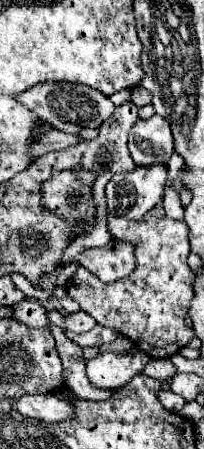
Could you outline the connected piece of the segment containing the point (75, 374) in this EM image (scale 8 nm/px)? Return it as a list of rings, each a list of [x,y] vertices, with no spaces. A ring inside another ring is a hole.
[[[49,325],[53,337],[55,337],[55,343],[57,343],[57,349],[59,349],[59,357],[63,361],[63,377],[65,377],[65,385],[73,389],[75,395],[83,397],[83,399],[91,399],[91,401],[107,401],[115,395],[115,391],[111,389],[95,389],[87,375],[85,375],[85,357],[83,357],[83,349],[71,341],[65,331],[57,325]]]

